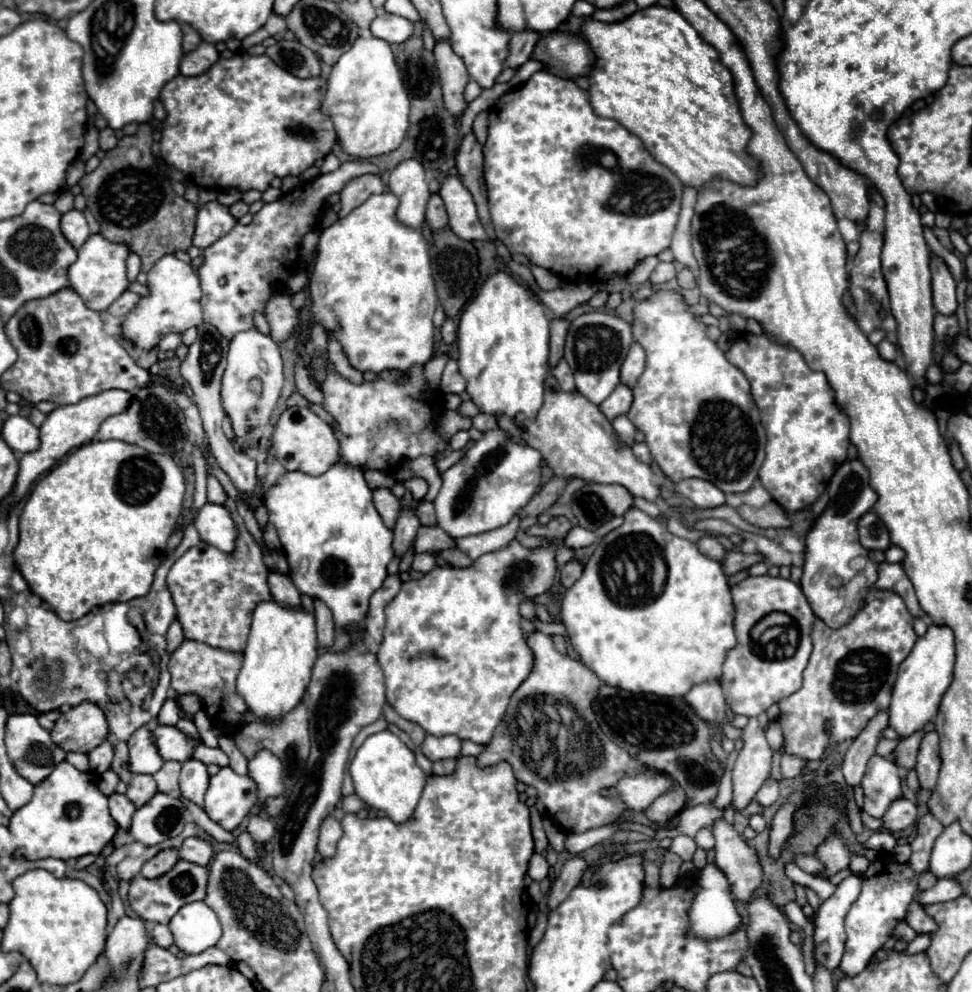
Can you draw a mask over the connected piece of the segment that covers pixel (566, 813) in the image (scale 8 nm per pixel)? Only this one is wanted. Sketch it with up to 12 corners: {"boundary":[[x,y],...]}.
{"boundary":[[526,637],[534,667],[478,765],[508,761],[570,833],[644,769],[598,727],[600,679]]}

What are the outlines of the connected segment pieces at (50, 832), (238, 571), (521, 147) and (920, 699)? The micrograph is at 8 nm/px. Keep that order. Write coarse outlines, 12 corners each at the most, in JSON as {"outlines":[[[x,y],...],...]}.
{"outlines":[[[68,761],[8,829],[16,859],[98,855],[116,835],[94,771]],[[236,503],[236,551],[198,543],[166,581],[186,639],[242,653],[272,601]],[[534,73],[488,109],[512,255],[604,283],[670,249],[680,179]],[[930,625],[898,669],[890,727],[920,731],[952,683],[954,635]]]}

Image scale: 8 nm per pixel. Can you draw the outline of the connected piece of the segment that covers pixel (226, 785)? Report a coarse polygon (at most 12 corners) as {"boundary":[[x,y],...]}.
{"boundary":[[222,767],[204,811],[226,831],[256,803],[256,783]]}

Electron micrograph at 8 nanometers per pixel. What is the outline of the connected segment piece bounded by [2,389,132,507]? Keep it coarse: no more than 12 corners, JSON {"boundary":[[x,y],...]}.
{"boundary":[[120,389],[56,407],[40,427],[40,449],[20,459],[14,507],[64,455],[92,441],[100,423],[128,409]]}

